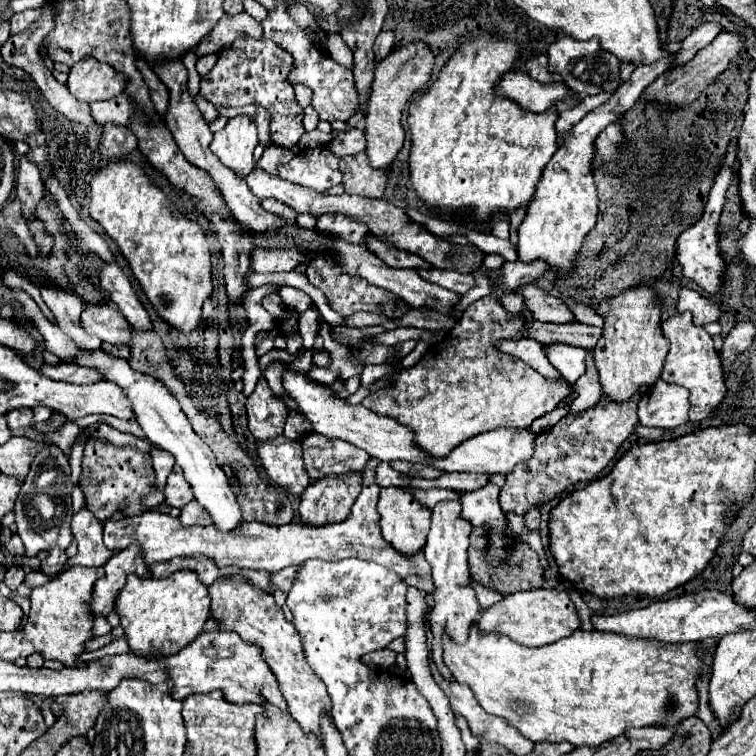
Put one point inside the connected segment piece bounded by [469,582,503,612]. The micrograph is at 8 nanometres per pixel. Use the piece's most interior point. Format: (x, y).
(487, 597)

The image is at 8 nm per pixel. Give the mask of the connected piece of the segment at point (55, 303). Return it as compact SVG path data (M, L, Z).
M43 286L39 288L43 302L47 304L47 308L53 312L57 326L71 338L77 340L77 344L83 344L83 350L99 350L101 348L101 340L97 338L85 338L85 332L81 330L81 312L83 312L83 302L79 302L79 298L75 298L73 294L67 294L63 288L59 286Z

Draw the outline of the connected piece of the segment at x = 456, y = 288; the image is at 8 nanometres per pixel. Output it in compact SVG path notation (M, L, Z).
M431 268L431 270L423 270L419 272L427 282L439 284L441 288L453 290L457 294L465 294L467 290L471 290L475 286L475 278L471 274L463 274L457 270L447 270L447 268Z

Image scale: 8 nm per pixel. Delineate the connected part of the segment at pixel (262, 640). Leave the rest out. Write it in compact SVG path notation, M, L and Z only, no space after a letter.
M225 578L209 586L211 616L221 622L223 630L235 630L243 640L259 644L265 662L275 670L281 692L287 700L291 716L299 722L305 734L315 734L321 740L321 716L331 712L331 698L323 680L311 670L305 660L303 644L297 628L285 620L273 596L251 586L243 578Z

